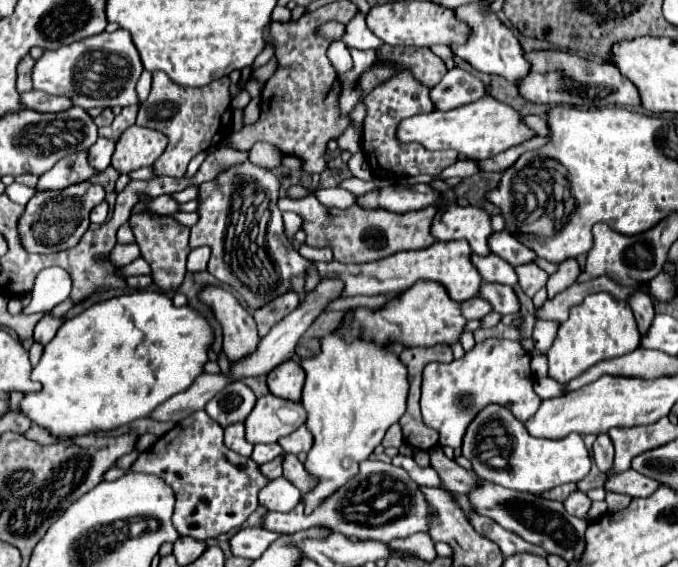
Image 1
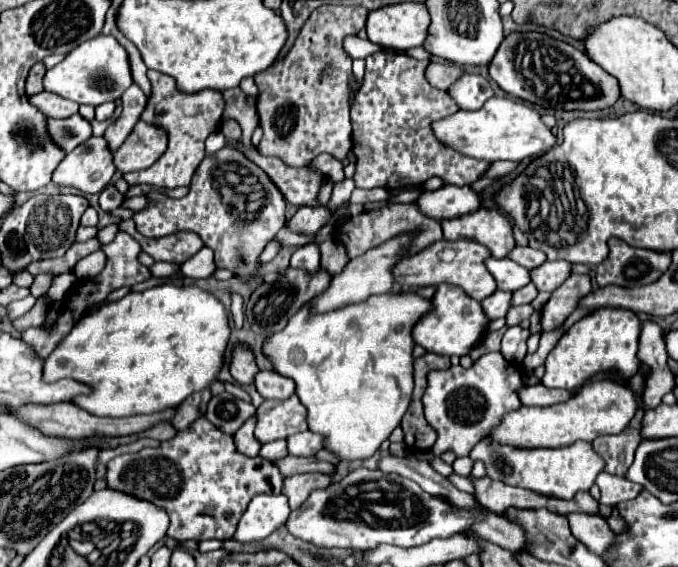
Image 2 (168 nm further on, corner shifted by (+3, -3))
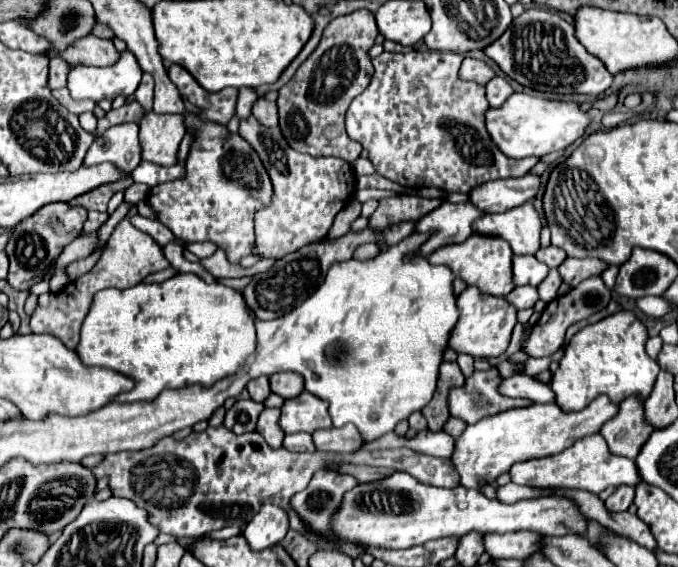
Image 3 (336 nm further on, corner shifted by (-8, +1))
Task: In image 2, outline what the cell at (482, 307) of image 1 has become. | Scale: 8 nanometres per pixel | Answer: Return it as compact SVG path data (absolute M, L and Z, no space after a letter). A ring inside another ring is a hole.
M496 290L494 294L490 294L488 298L482 300L482 310L484 314L490 318L490 320L496 320L496 318L502 318L506 316L508 308L510 308L510 292L502 292L502 290Z

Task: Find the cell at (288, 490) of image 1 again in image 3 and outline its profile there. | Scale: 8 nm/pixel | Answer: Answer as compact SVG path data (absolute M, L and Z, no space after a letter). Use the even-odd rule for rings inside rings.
M263 504L261 510L253 516L253 520L243 528L243 536L253 550L265 550L279 544L285 538L287 530L289 518L285 510L273 504Z

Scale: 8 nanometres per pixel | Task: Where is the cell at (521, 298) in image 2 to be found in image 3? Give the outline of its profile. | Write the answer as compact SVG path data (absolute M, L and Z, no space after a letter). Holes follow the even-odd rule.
M557 268L549 270L549 276L539 284L539 298L543 302L551 302L555 296L557 296L557 290L561 286L561 274L557 272Z

